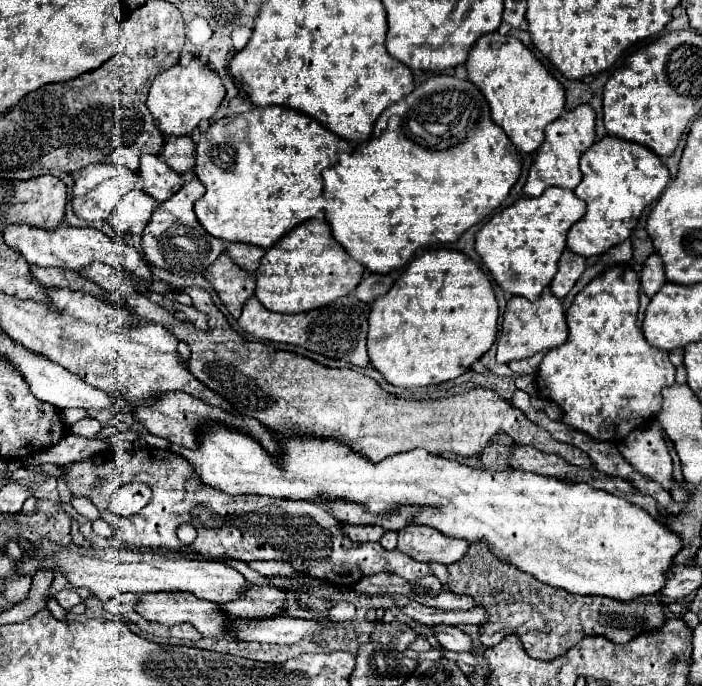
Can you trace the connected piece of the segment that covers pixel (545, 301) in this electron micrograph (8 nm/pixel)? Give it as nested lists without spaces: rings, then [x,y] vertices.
[[[550,289],[542,291],[542,299],[528,301],[522,297],[512,297],[506,303],[502,331],[498,337],[498,351],[496,361],[498,363],[510,363],[514,359],[526,359],[528,355],[534,355],[538,351],[548,351],[558,345],[562,345],[568,339],[568,327],[564,319],[564,307],[562,301],[558,301]]]

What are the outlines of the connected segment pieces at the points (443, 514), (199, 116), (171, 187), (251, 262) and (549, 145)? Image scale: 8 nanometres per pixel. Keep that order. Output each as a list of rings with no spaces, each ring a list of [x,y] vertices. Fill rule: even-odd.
[[[204,425],[202,441],[196,451],[184,447],[170,447],[170,451],[186,457],[198,471],[202,483],[216,487],[224,493],[258,493],[282,499],[348,499],[362,503],[374,513],[384,513],[394,505],[420,505],[424,511],[414,519],[416,525],[428,525],[442,531],[448,537],[466,539],[468,543],[486,541],[492,551],[504,561],[514,563],[522,571],[536,579],[562,587],[568,593],[578,595],[604,595],[612,599],[634,599],[634,595],[652,595],[662,589],[664,575],[672,567],[672,557],[682,549],[682,541],[660,521],[652,519],[644,509],[632,505],[612,493],[592,489],[586,483],[566,485],[554,477],[544,477],[528,471],[482,471],[462,465],[440,455],[414,449],[386,457],[382,463],[370,463],[360,453],[354,453],[346,445],[334,439],[304,439],[304,437],[280,437],[284,447],[284,467],[280,467],[258,441],[242,431],[226,425]]]
[[[192,59],[190,65],[172,65],[170,69],[160,71],[150,87],[146,105],[154,117],[156,127],[164,135],[190,135],[202,119],[210,119],[224,99],[224,85],[216,71],[208,65],[202,65],[200,59]]]
[[[142,155],[138,175],[142,179],[144,191],[158,203],[166,201],[184,183],[182,175],[174,173],[160,155]]]
[[[226,243],[226,251],[238,267],[242,267],[244,271],[250,271],[250,273],[258,269],[258,263],[264,255],[262,247],[248,245],[248,243]]]
[[[578,105],[576,109],[560,115],[544,129],[544,143],[536,151],[536,159],[530,167],[530,175],[524,185],[524,195],[538,197],[550,185],[576,189],[576,185],[582,181],[582,171],[578,167],[580,155],[594,143],[594,121],[594,109],[590,105]]]

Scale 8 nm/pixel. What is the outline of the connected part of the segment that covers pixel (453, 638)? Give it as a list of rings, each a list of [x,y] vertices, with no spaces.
[[[436,625],[434,635],[440,641],[440,645],[454,653],[472,653],[474,645],[468,633],[464,633],[460,627],[448,627],[448,625]]]

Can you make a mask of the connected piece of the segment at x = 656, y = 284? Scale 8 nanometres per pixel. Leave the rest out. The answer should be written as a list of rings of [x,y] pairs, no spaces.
[[[652,253],[646,263],[644,263],[644,269],[640,273],[640,285],[642,285],[642,291],[652,297],[658,293],[658,289],[666,283],[666,277],[664,277],[664,265],[662,265],[662,259]]]

